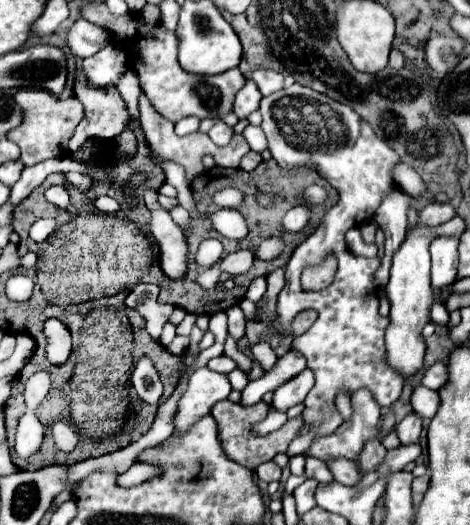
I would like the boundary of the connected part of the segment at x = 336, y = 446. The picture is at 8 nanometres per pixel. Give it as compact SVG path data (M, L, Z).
M359 388L351 394L353 414L351 420L343 422L333 434L319 436L311 442L303 456L313 456L319 460L329 458L349 458L355 460L367 438L377 434L377 424L381 418L381 406L375 402L369 388Z

